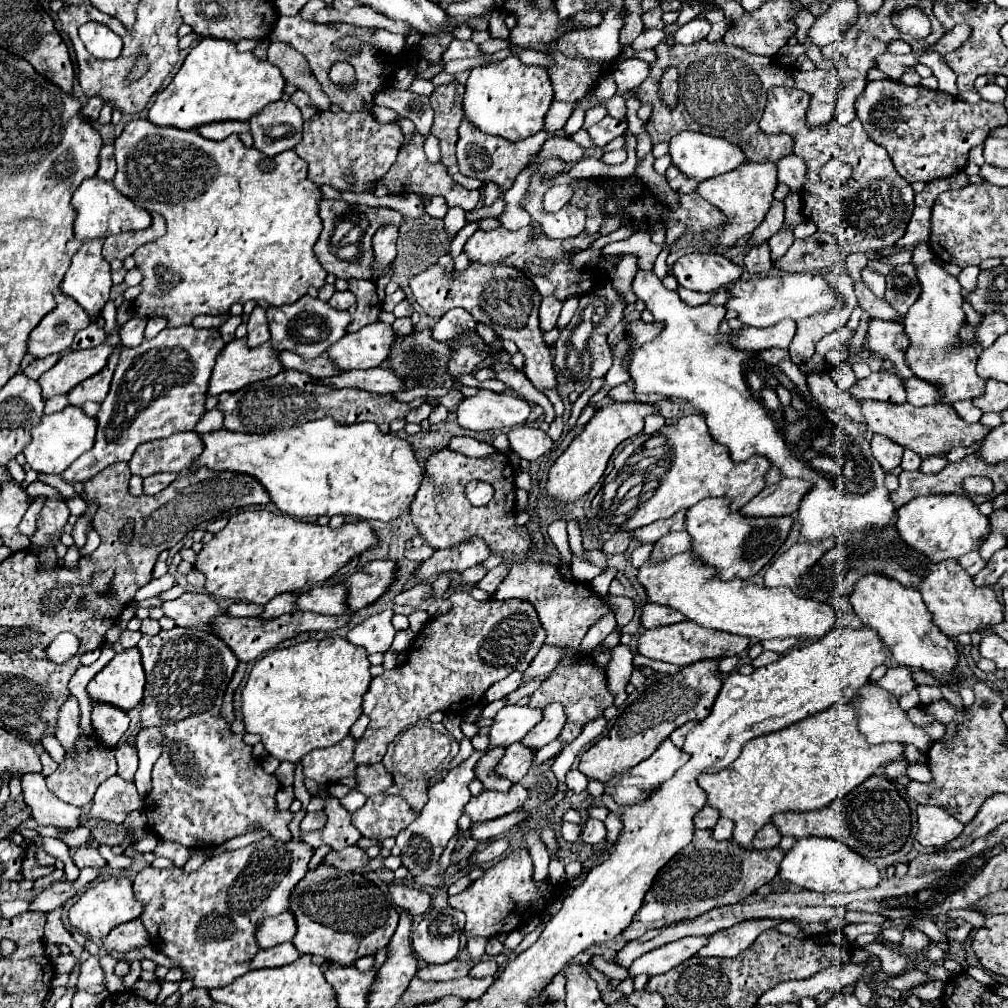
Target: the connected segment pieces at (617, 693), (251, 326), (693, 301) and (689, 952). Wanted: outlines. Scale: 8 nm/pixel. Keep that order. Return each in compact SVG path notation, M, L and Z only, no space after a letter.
M616 645L612 649L612 659L606 669L608 677L608 691L614 695L614 705L620 707L622 701L628 697L626 695L626 685L632 675L632 649L626 645Z
M254 307L248 319L248 345L258 347L270 339L270 329L268 329L268 319L266 311L262 307Z
M682 289L682 301L684 301L686 305L692 305L692 307L696 307L696 305L704 305L704 303L708 303L710 298L720 290L721 289L710 293L692 293L692 291Z
M702 935L702 937L684 937L684 939L678 939L670 945L662 945L658 949L652 949L650 953L644 953L642 957L638 957L638 961L634 961L628 969L630 977L636 977L636 975L660 975L660 973L666 973L670 969L674 969L676 965L680 965L682 961L694 957L698 953L698 949L702 945L706 945L708 937Z

